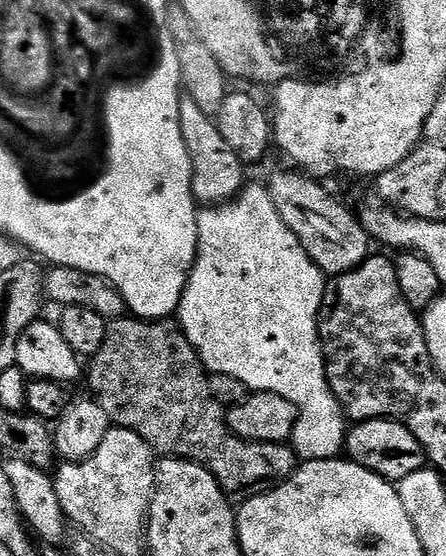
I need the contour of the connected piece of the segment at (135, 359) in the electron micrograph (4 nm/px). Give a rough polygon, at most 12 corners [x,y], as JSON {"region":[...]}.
{"region":[[167,319],[108,324],[90,396],[163,457],[251,481],[295,472],[290,444],[243,441]]}

